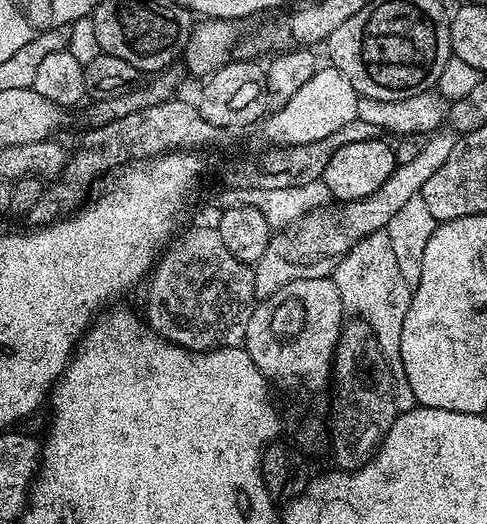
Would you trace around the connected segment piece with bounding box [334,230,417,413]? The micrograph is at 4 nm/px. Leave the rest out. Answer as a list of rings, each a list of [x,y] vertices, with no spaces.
[[[387,231],[372,233],[353,245],[337,262],[334,279],[338,292],[342,294],[345,309],[353,317],[370,325],[378,338],[378,346],[382,346],[382,354],[386,354],[390,374],[394,374],[394,402],[397,413],[409,412],[411,408],[417,407],[417,402],[414,390],[410,390],[410,382],[406,382],[406,366],[402,366],[400,347],[402,324],[406,322],[406,314],[412,305],[413,289],[398,271],[398,262],[394,259],[394,249],[390,247]]]

